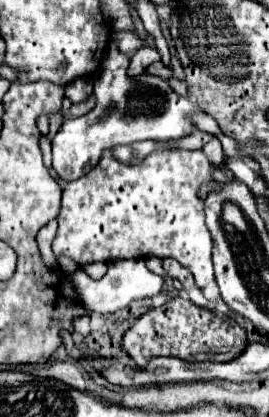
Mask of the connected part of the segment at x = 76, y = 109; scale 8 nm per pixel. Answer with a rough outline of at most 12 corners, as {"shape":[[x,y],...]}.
{"shape":[[95,96],[72,104],[70,114],[82,116],[94,108]]}

